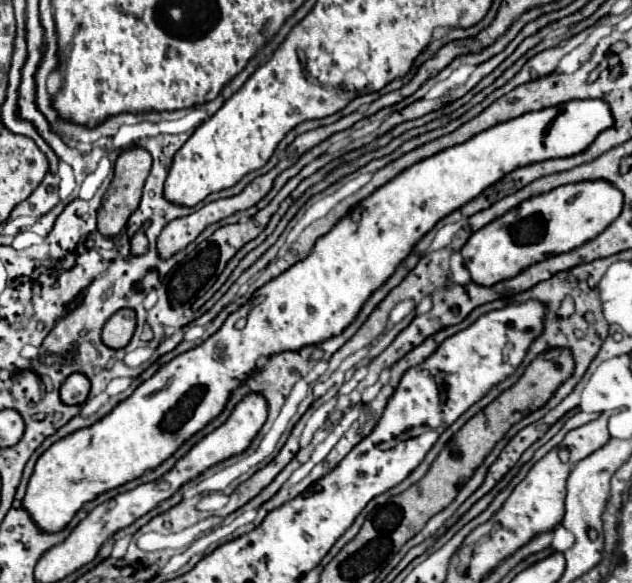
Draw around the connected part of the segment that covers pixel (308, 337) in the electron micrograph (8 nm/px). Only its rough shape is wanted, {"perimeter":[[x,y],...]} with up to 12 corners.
{"perimeter":[[603,100],[397,174],[95,424],[23,508],[63,530],[221,414],[259,356],[341,334],[447,214],[583,152]]}

